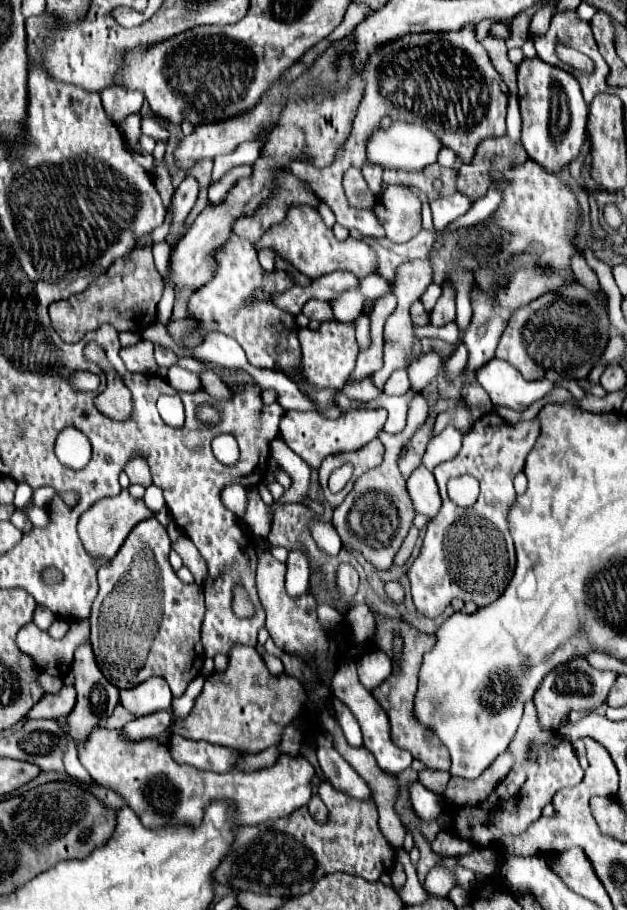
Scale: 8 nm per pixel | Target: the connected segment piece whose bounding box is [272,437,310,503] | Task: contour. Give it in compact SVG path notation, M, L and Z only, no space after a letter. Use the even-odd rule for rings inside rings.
M280 437L272 441L272 457L292 479L292 485L290 485L292 489L284 493L282 501L306 503L308 487L310 487L310 467Z

